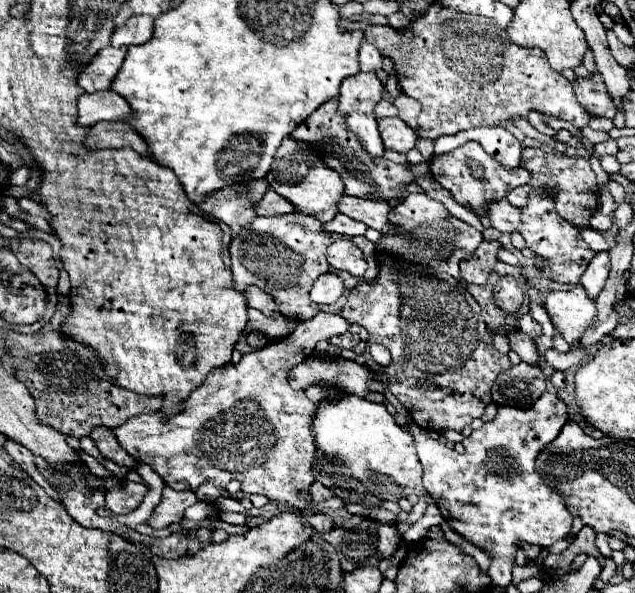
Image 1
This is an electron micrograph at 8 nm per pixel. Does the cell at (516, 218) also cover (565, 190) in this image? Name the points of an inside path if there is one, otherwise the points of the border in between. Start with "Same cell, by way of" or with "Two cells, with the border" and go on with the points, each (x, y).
Two cells, with the border (506, 198), (512, 205), (522, 208), (528, 204), (529, 194), (533, 190), (543, 186), (552, 186), (555, 188), (556, 211), (570, 225), (582, 231)

